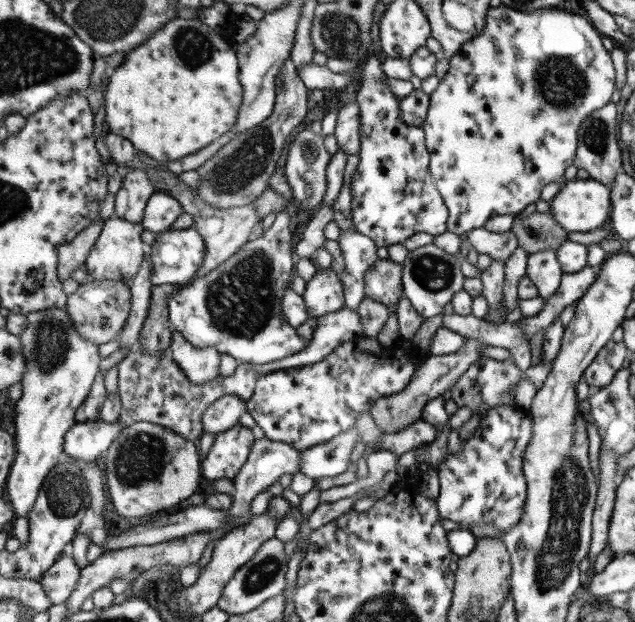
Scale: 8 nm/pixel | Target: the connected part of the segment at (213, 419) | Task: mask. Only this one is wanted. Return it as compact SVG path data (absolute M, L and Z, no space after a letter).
M226 395L207 408L203 416L206 433L222 433L234 428L247 411L247 401L236 395Z

